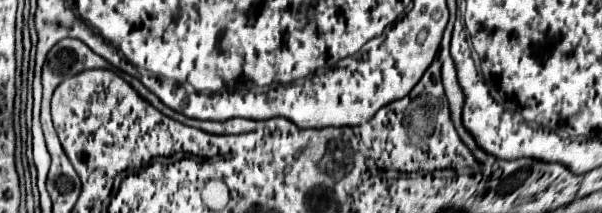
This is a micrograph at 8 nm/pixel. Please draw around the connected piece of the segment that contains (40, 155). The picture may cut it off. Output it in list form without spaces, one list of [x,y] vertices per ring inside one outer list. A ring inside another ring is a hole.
[[[33,92],[33,162],[37,168],[37,186],[43,192],[45,186],[45,178],[47,178],[47,170],[49,170],[49,152],[45,148],[45,140],[43,140],[43,132],[41,132],[41,124],[39,124],[39,106],[41,106],[41,92]]]

